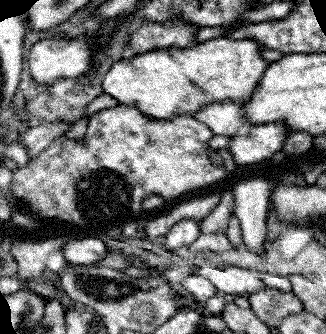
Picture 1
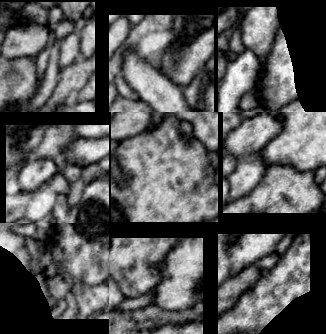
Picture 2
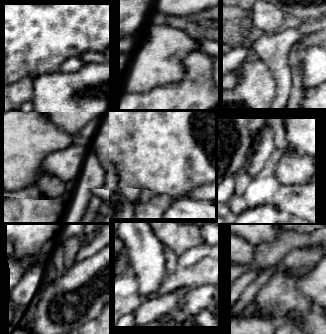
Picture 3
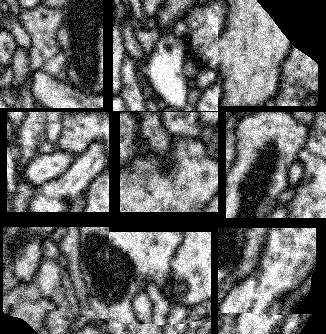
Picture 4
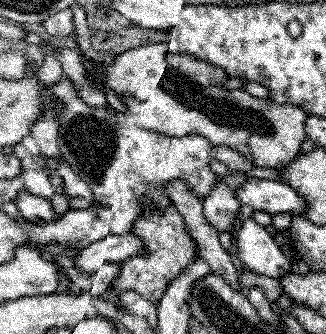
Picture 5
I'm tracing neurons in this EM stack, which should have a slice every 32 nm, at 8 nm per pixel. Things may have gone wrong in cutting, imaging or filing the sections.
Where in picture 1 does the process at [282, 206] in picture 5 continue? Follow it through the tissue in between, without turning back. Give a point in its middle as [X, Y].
[259, 142]

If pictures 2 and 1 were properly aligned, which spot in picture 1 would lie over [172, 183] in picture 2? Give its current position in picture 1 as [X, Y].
[184, 171]

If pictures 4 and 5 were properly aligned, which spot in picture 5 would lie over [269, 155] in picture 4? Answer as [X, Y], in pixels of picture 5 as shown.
[258, 121]

